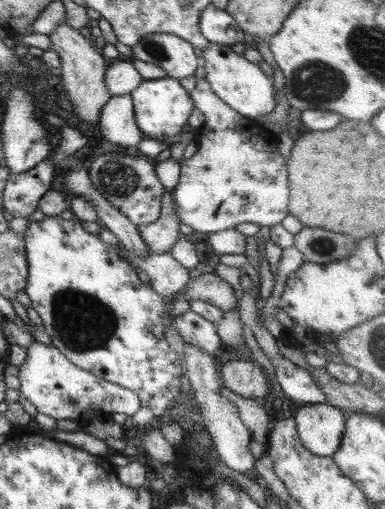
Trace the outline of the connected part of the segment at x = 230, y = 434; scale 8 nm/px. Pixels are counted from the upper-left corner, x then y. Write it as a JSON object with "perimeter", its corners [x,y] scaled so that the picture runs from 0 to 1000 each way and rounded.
{"perimeter":[[[478,676],[475,727],[481,727],[481,733],[475,739],[488,743],[499,760],[506,788],[517,796],[519,815],[527,819],[527,835],[532,835],[548,866],[553,866],[551,872],[556,872],[566,896],[600,923],[675,945],[660,917],[665,900],[647,884],[647,868],[655,864],[649,849],[621,821],[623,809],[618,804],[590,782],[569,774],[577,758],[569,752],[569,735],[564,735],[556,701],[556,697],[538,695],[514,680]]]}

